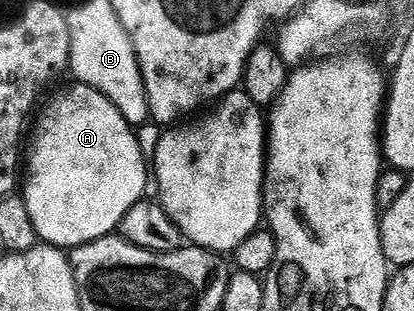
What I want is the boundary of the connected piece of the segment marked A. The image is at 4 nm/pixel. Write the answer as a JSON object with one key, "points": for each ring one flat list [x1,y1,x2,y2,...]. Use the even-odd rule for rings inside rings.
{"points":[[73,82,72,87,68,87,65,91,60,91,48,104,44,107,44,112,40,116,37,114,34,119,34,127,36,123,36,132,32,135,32,156,27,156,26,171,28,167,28,180,23,180,22,194,26,201,26,209,30,209,30,217,34,220,34,229,38,233,38,237,45,244,61,249,71,249,81,247,90,241,98,241,105,239,106,236,113,234,119,228,122,217,126,217,126,213,130,213,130,209,135,203,139,203,145,198,144,191,150,187,150,163,144,160,144,151,140,148,140,143,136,140,137,132,131,123,127,123,122,117,122,113,118,113,118,109,114,109,114,105,110,105,110,101,106,97,102,97,102,93,95,91,93,87,88,87,85,83]]}

